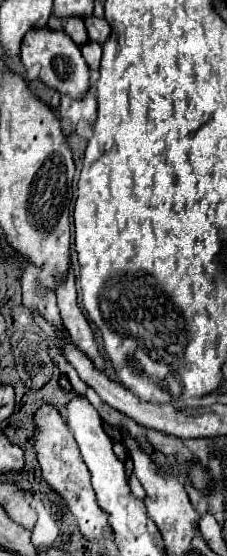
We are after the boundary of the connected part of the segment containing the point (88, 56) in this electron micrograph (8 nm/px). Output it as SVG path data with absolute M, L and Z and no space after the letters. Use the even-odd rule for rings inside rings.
M87 41L85 45L81 45L81 53L83 53L89 69L97 71L99 63L101 63L101 45L95 41Z

